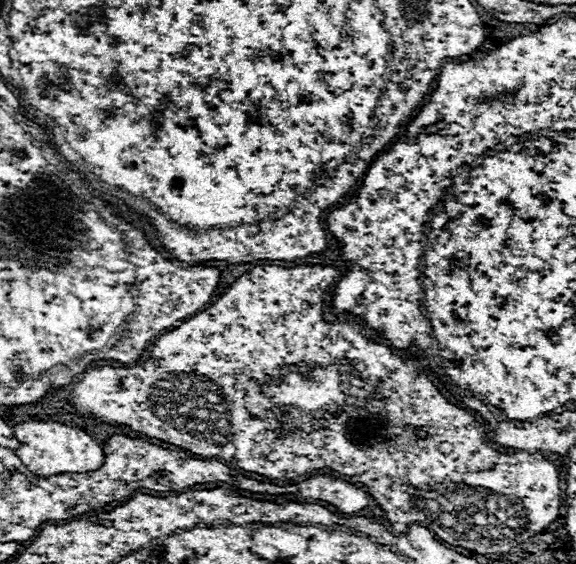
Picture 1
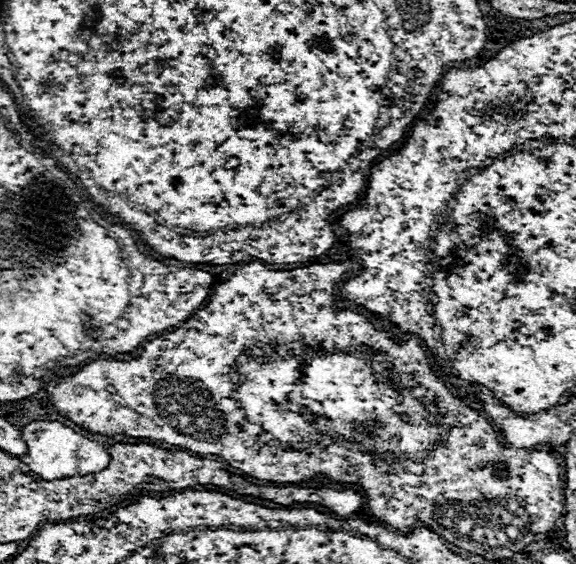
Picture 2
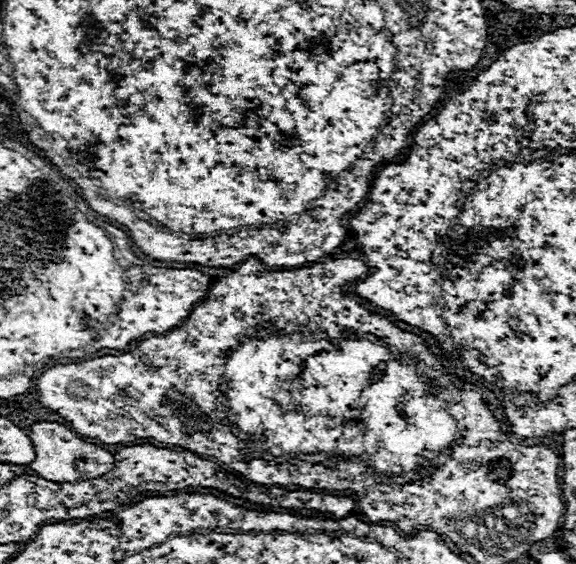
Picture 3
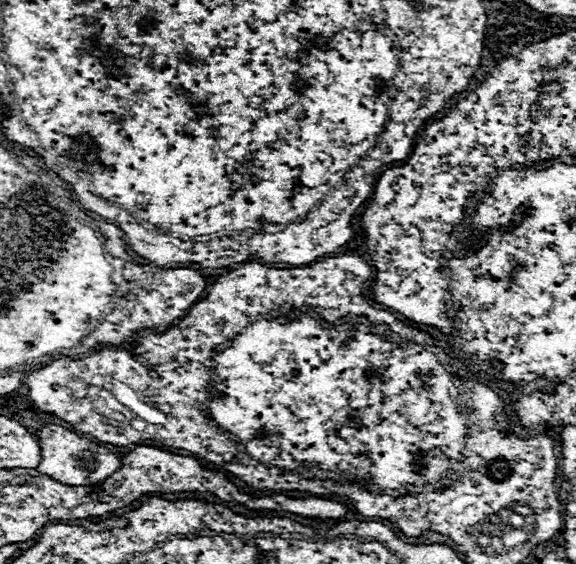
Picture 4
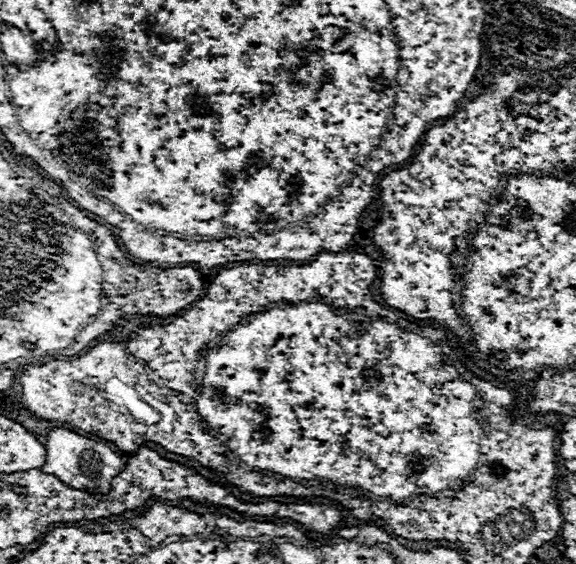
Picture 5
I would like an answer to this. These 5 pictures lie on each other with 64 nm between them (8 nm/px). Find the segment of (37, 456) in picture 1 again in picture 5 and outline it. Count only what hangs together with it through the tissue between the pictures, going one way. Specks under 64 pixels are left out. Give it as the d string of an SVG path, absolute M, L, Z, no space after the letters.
M54 428L46 436L44 446L46 446L46 464L42 466L42 472L58 476L58 480L62 480L64 484L68 484L70 488L76 488L76 490L108 494L112 478L126 468L126 462L104 442L84 438L66 428Z

